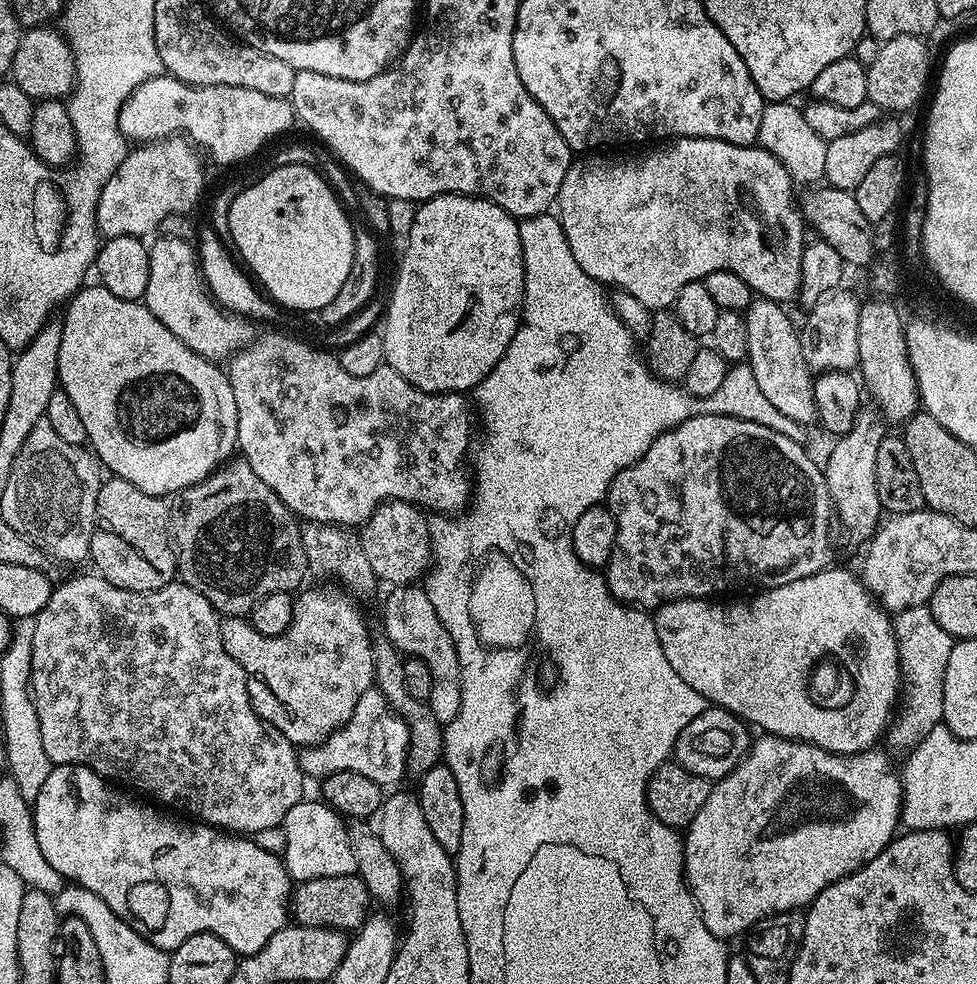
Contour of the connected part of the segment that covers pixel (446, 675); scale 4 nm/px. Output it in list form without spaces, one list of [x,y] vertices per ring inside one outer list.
[[[419,583],[397,584],[389,592],[392,593],[384,600],[383,635],[388,637],[397,652],[405,657],[416,656],[426,662],[426,666],[430,666],[434,686],[430,690],[427,704],[441,725],[449,724],[458,714],[462,702],[462,670],[454,638],[450,638],[446,626],[442,626],[442,618],[438,618],[438,610],[434,610],[434,602],[430,602],[427,587]]]

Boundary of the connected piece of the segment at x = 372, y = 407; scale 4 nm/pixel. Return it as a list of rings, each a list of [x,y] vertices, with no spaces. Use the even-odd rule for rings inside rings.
[[[268,332],[257,335],[252,343],[247,344],[242,351],[227,361],[226,371],[228,381],[234,390],[234,402],[238,406],[238,434],[236,442],[239,455],[278,494],[285,506],[301,521],[313,524],[338,524],[349,530],[363,526],[374,514],[379,504],[386,500],[405,500],[407,504],[414,504],[432,514],[460,514],[469,507],[470,497],[474,492],[474,484],[460,467],[464,464],[464,455],[468,452],[468,439],[472,436],[472,416],[468,413],[468,404],[459,392],[423,392],[416,388],[402,374],[393,368],[381,366],[372,374],[365,377],[354,377],[342,370],[339,355],[323,352],[320,348],[311,348],[292,336],[283,336],[280,332]]]

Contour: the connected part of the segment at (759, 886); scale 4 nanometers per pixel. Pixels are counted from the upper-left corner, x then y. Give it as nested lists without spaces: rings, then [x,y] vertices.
[[[767,734],[759,738],[733,772],[713,783],[710,798],[683,837],[684,878],[700,908],[702,922],[721,938],[747,933],[767,916],[807,909],[826,886],[882,854],[901,827],[904,782],[887,751],[839,756],[803,740]]]

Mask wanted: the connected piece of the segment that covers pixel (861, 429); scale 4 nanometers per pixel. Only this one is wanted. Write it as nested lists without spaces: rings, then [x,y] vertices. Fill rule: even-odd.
[[[861,407],[858,418],[854,418],[854,426],[850,426],[848,433],[835,441],[836,445],[828,452],[828,461],[823,461],[824,477],[832,495],[835,515],[844,523],[844,528],[856,540],[867,542],[876,533],[882,523],[882,509],[878,498],[878,482],[874,465],[878,459],[878,446],[882,446],[886,435],[886,421],[884,415],[875,407]]]

